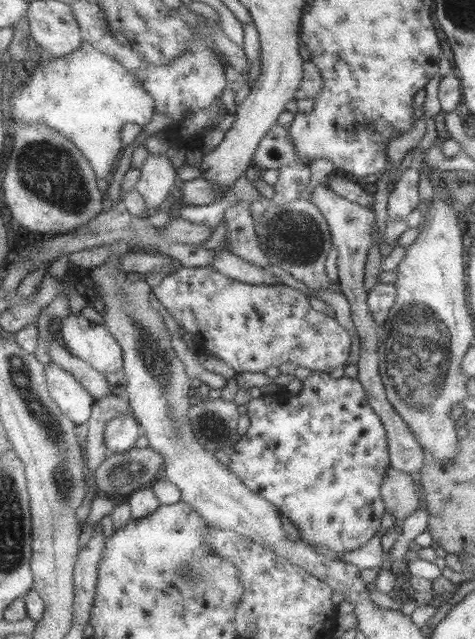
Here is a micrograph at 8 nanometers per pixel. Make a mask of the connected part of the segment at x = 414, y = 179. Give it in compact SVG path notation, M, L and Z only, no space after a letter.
M415 164L411 165L397 181L394 191L389 195L387 220L406 220L406 217L417 209L420 203L420 179L422 173Z

